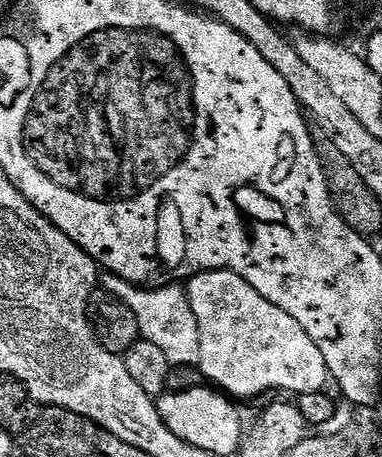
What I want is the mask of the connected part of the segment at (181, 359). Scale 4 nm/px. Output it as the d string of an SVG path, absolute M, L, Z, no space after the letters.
M108 274L103 277L102 288L116 299L122 300L126 306L130 306L130 310L134 310L134 318L138 318L141 337L154 342L154 346L158 346L158 350L166 354L169 365L199 365L198 318L194 318L194 310L190 310L188 293L179 283L145 290L122 278Z

